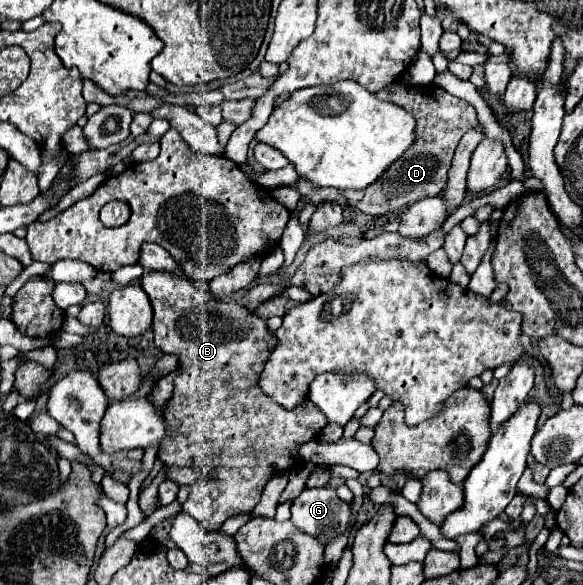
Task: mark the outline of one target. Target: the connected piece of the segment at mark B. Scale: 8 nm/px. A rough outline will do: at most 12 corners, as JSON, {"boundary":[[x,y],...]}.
{"boundary":[[143,272],[155,346],[183,372],[167,466],[215,472],[183,510],[251,512],[301,466],[317,408],[257,386],[275,334],[173,272]]}

